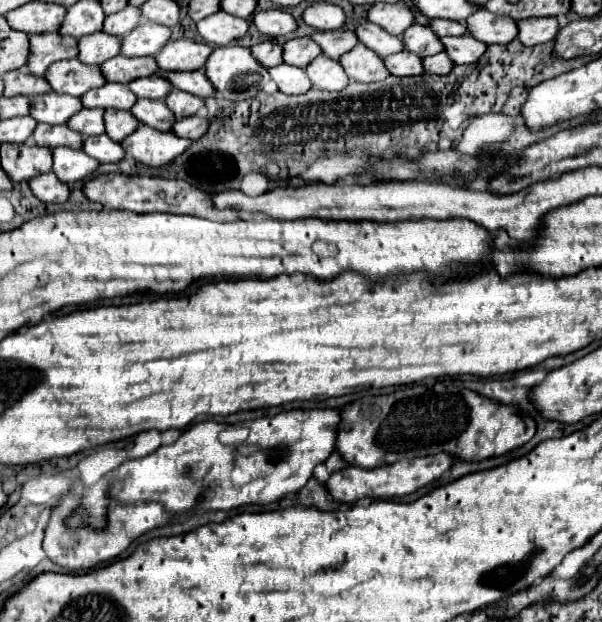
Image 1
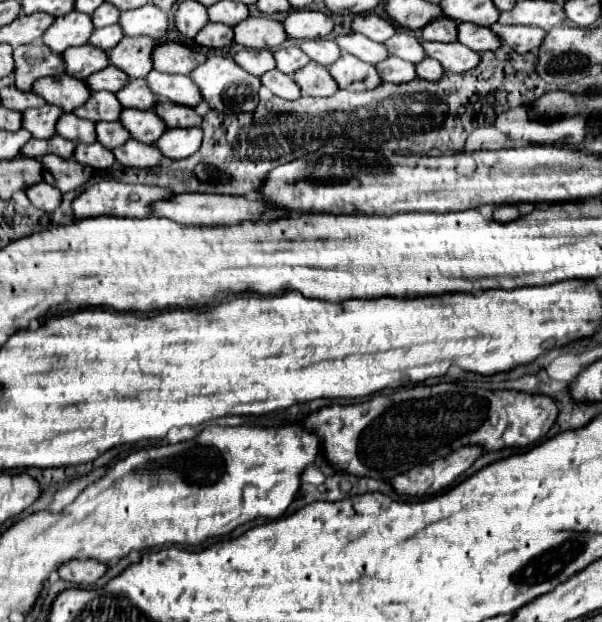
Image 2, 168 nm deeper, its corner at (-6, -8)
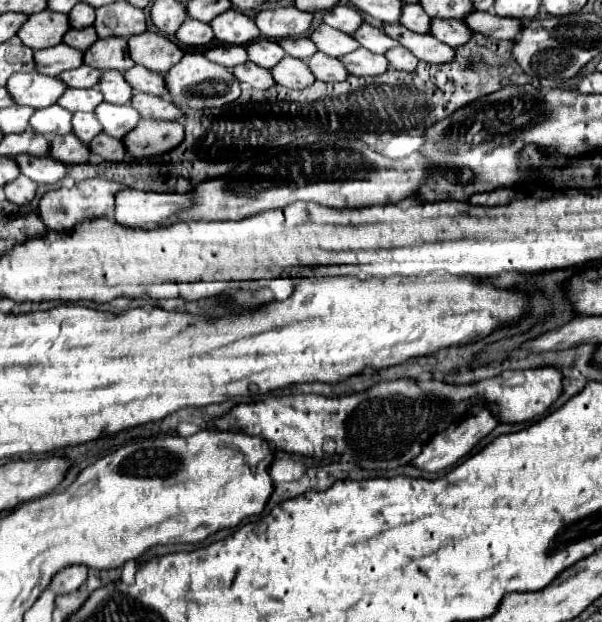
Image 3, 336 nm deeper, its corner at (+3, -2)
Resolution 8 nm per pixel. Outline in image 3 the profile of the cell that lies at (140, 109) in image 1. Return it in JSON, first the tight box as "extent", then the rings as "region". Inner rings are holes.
{"extent":[95,102,139,138],"region":[[[101,102],[95,110],[103,132],[113,136],[113,138],[123,138],[129,130],[133,130],[133,126],[137,126],[139,122],[139,114],[137,110],[133,112],[129,104],[125,106],[113,106],[107,102]]]}

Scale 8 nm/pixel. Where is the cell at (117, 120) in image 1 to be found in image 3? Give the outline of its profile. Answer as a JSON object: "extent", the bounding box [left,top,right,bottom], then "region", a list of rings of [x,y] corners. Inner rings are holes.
{"extent":[71,112,101,144],"region":[[[93,112],[91,114],[73,114],[71,124],[73,124],[73,134],[85,144],[89,144],[101,132],[101,124],[97,122],[97,116]]]}

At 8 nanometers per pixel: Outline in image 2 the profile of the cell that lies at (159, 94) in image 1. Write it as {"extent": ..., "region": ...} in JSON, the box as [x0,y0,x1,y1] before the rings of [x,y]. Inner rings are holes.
{"extent":[116,78,158,108],"region":[[[144,78],[138,80],[130,80],[126,84],[126,88],[116,92],[116,98],[120,100],[120,104],[124,108],[156,108],[158,98],[150,92],[150,88],[146,86]]]}

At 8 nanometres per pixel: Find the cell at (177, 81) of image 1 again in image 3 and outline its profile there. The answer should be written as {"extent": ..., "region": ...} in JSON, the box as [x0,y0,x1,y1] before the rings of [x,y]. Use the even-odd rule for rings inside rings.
{"extent":[123,66,167,96],"region":[[[133,66],[133,68],[125,70],[123,76],[135,92],[145,92],[145,94],[153,94],[153,96],[167,96],[163,76],[153,74],[151,70],[145,70],[143,66]]]}

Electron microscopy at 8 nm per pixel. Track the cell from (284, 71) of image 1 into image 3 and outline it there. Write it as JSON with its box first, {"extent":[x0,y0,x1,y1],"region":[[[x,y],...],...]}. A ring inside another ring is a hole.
{"extent":[233,62,275,90],"region":[[[245,62],[241,66],[233,68],[233,76],[241,82],[241,84],[249,84],[251,88],[257,90],[269,90],[275,82],[273,76],[269,74],[269,70],[253,64],[253,62]]]}

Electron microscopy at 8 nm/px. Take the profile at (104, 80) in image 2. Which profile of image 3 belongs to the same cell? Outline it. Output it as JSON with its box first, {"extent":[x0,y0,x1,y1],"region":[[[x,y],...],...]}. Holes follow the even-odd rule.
{"extent":[59,66,101,88],"region":[[[79,66],[75,70],[67,70],[67,72],[59,74],[59,78],[69,88],[91,88],[97,84],[99,76],[101,76],[101,72],[95,68],[89,68],[89,66]]]}

